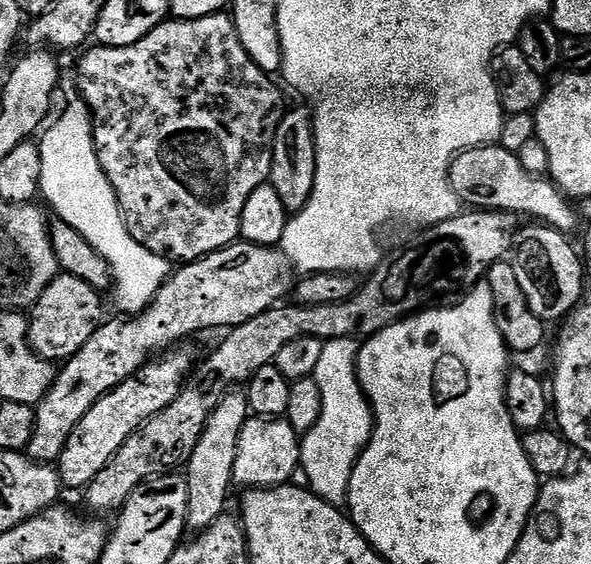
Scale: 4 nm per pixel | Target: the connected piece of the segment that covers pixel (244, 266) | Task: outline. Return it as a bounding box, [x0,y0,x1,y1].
[27,240,295,464]

